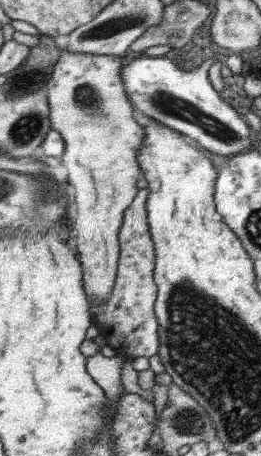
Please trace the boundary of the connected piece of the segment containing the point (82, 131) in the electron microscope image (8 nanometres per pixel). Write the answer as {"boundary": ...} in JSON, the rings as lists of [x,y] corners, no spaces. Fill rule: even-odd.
{"boundary":[[[60,44],[60,49],[62,51],[62,56],[61,59],[58,61],[58,64],[54,67],[52,77],[48,81],[45,91],[48,94],[48,100],[49,100],[49,107],[52,108],[52,115],[51,115],[51,120],[52,120],[52,130],[48,133],[48,137],[45,138],[45,141],[43,142],[43,145],[40,145],[40,153],[44,154],[45,156],[49,157],[56,157],[61,159],[62,165],[66,168],[68,171],[68,183],[72,186],[72,188],[75,190],[75,203],[73,203],[73,207],[71,207],[71,215],[73,215],[73,231],[74,234],[76,235],[75,238],[75,246],[77,251],[80,252],[81,254],[81,264],[83,264],[83,268],[85,269],[85,274],[84,274],[84,284],[85,284],[85,291],[87,291],[88,297],[90,298],[90,307],[91,307],[91,299],[100,299],[100,301],[106,301],[107,299],[110,299],[112,291],[114,290],[114,287],[116,286],[116,279],[118,276],[118,267],[120,266],[120,230],[121,227],[124,226],[124,214],[125,211],[129,210],[129,207],[132,206],[133,200],[136,199],[137,193],[140,190],[138,187],[138,183],[141,181],[141,179],[144,177],[144,171],[142,170],[141,164],[137,161],[137,153],[140,153],[142,150],[143,144],[144,144],[144,139],[146,138],[146,129],[143,128],[143,126],[137,124],[137,119],[135,119],[135,111],[133,111],[133,104],[132,100],[128,97],[128,92],[125,89],[124,86],[124,80],[123,80],[123,63],[119,60],[120,56],[119,55],[94,55],[93,53],[76,53],[76,51],[68,51],[66,49],[66,46],[63,46]]]}

